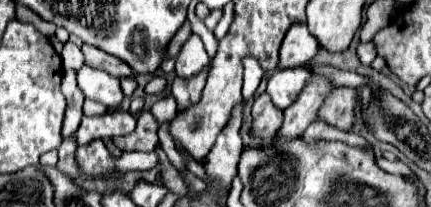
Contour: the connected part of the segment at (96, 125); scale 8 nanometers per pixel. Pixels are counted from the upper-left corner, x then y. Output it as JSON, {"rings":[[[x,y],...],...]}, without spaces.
{"rings":[[[108,110],[102,116],[84,116],[76,132],[78,146],[84,146],[98,138],[126,136],[136,128],[136,118],[124,110]]]}

